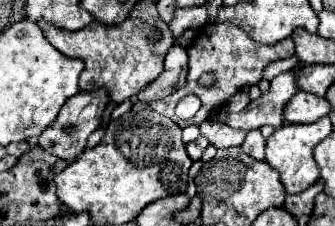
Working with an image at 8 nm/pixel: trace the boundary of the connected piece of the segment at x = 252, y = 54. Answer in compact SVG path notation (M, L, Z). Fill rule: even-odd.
M224 21L224 23L206 23L206 25L198 31L198 35L196 35L196 39L194 39L194 45L188 47L190 69L188 69L188 83L186 83L186 87L176 89L176 91L174 91L172 95L168 95L166 99L160 99L160 101L154 101L154 103L148 103L148 105L138 101L138 103L134 103L132 109L134 109L134 111L140 111L140 109L144 109L144 107L154 109L156 113L162 113L162 115L170 117L172 121L176 121L180 127L200 125L200 123L206 121L216 109L220 109L222 105L225 105L226 101L228 101L234 93L240 91L244 85L248 85L248 87L258 85L258 83L262 81L262 71L264 71L264 67L266 67L268 63L278 61L278 59L288 59L288 57L292 57L292 55L294 55L292 37L288 37L288 39L284 39L284 41L268 47L268 45L262 45L262 43L254 41L246 31L242 31L240 27L236 27L236 25L230 23L230 21ZM208 71L214 71L214 73L216 73L216 85L204 89L204 87L198 85L198 77L200 77L202 73L208 73ZM188 93L198 95L198 99L202 101L202 107L200 107L198 115L192 117L192 121L182 121L182 119L176 117L174 107L176 107L176 103L178 103L184 95L188 95Z

